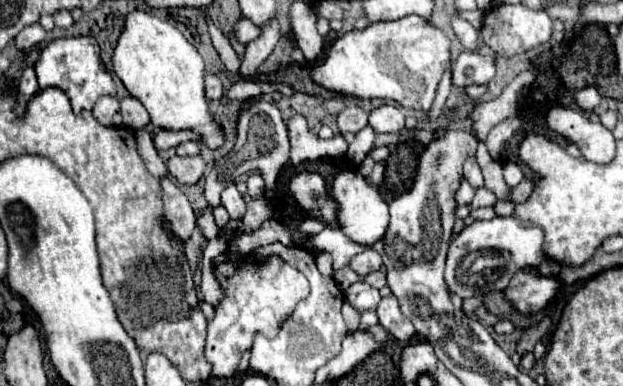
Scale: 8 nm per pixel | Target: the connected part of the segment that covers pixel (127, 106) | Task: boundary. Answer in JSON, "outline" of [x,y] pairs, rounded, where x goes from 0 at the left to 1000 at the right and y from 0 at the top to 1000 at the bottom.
{"outline":[[[202,251],[202,256],[193,262],[193,293],[196,293],[196,308],[199,308],[199,329],[205,329],[212,339],[228,334],[241,319],[234,277],[215,251]]]}

